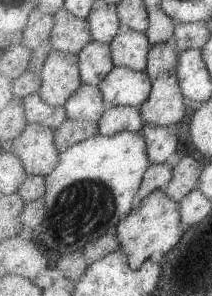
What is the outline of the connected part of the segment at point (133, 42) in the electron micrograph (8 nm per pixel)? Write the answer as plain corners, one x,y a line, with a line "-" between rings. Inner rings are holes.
121,25
119,34
115,36
110,46
116,66
127,66
141,72
148,67
152,45
147,32
139,32
130,26

